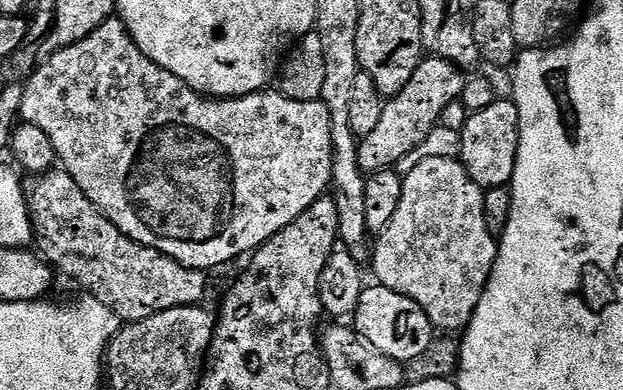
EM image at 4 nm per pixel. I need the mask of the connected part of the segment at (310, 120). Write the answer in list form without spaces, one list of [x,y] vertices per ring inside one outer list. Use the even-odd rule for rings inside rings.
[[[118,18],[108,20],[102,26],[98,26],[98,30],[94,30],[86,38],[82,38],[78,43],[72,44],[68,48],[61,48],[60,51],[51,53],[47,59],[48,61],[29,80],[26,80],[24,84],[24,97],[22,98],[19,119],[26,124],[36,124],[42,130],[46,130],[46,134],[50,134],[50,142],[54,142],[56,158],[62,165],[63,171],[71,174],[74,182],[78,182],[82,194],[86,194],[86,198],[90,198],[90,202],[98,205],[100,211],[110,218],[110,222],[114,222],[114,226],[118,226],[118,230],[122,230],[122,234],[134,238],[134,242],[138,242],[142,246],[150,246],[154,250],[158,250],[162,254],[174,258],[182,266],[209,270],[208,268],[216,268],[219,264],[228,264],[231,260],[238,259],[239,256],[245,255],[244,257],[247,257],[249,254],[255,252],[257,248],[262,247],[265,242],[275,238],[283,228],[290,226],[290,222],[297,220],[307,208],[314,206],[314,202],[329,191],[332,182],[332,167],[334,166],[334,138],[332,137],[330,110],[326,110],[324,101],[321,99],[314,101],[295,101],[293,98],[284,96],[280,90],[274,90],[274,92],[272,92],[273,90],[251,92],[249,96],[237,96],[235,98],[205,98],[201,93],[193,90],[186,82],[182,82],[174,74],[170,74],[165,68],[155,64],[149,56],[144,56],[140,47],[133,42],[132,36],[126,30],[124,23]]]

